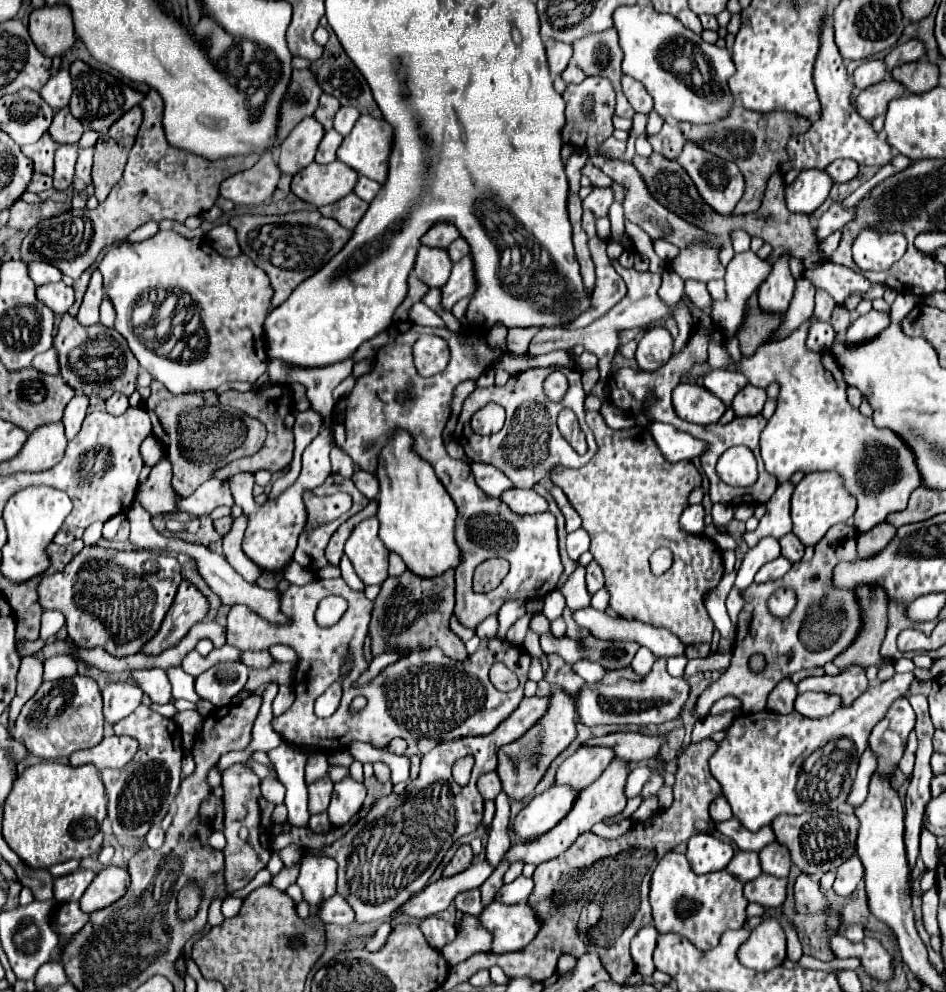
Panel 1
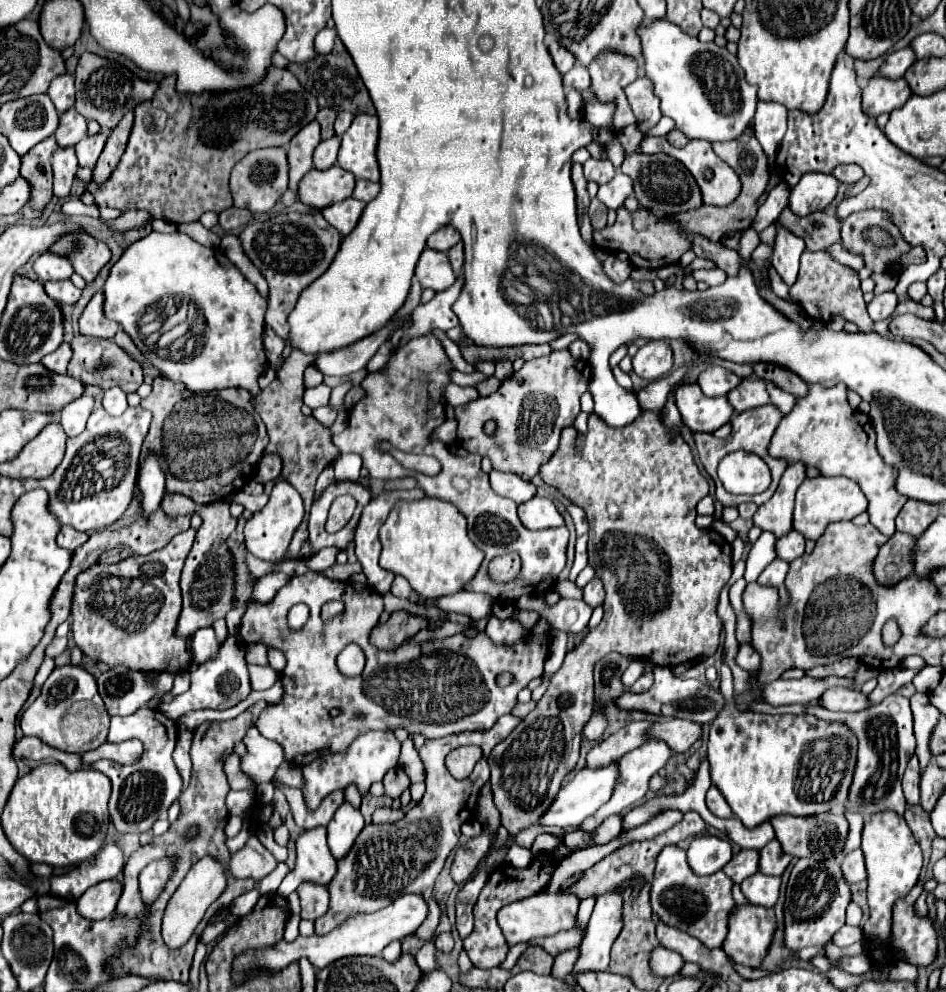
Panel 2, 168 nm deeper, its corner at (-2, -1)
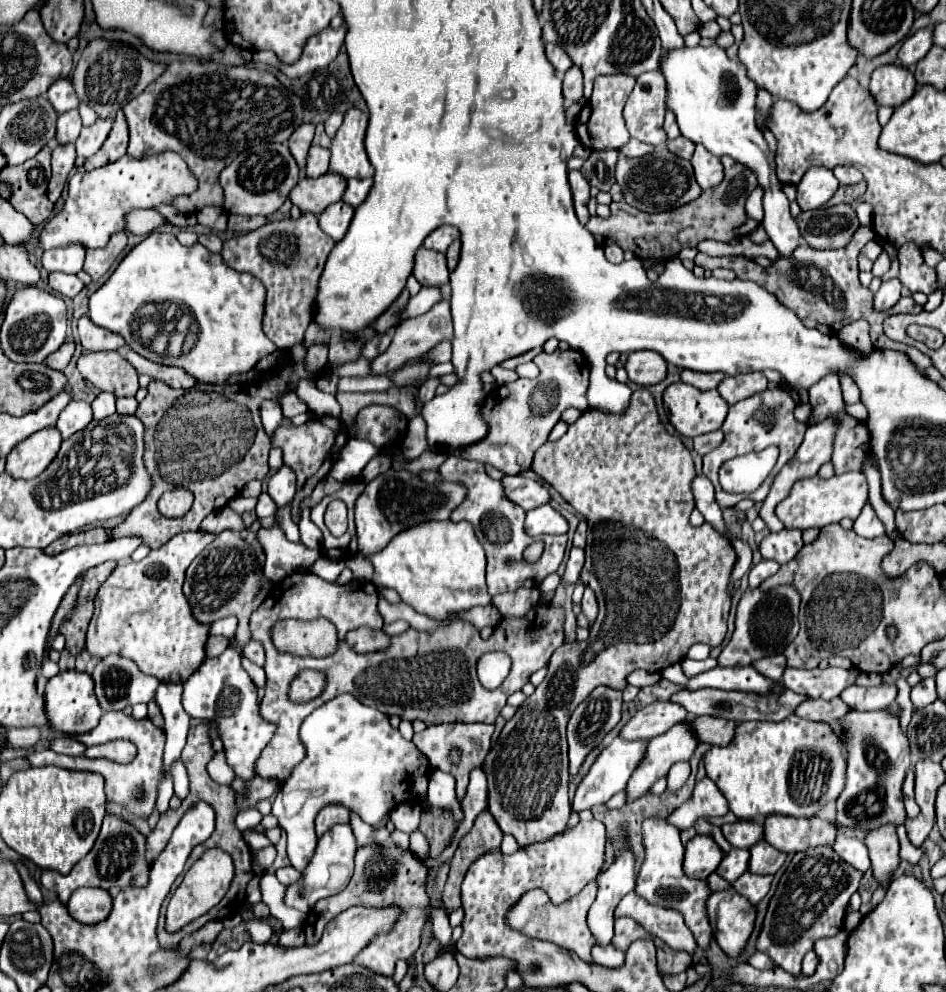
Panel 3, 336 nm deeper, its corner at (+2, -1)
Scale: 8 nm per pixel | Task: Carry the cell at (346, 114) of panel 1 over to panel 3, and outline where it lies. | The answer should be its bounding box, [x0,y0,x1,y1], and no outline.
[325,113,343,137]

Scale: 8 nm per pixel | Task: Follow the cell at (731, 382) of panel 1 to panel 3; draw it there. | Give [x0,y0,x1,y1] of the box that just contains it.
[681,369,725,391]

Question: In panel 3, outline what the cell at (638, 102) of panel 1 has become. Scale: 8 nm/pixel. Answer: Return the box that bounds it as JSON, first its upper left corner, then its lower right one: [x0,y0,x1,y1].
[625,71,667,145]

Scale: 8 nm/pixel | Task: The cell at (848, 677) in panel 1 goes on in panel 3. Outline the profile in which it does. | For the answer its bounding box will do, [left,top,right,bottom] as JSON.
[661,663,773,691]

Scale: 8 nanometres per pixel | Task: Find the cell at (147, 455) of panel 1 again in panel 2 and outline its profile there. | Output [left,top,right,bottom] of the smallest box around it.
[139,453,165,513]

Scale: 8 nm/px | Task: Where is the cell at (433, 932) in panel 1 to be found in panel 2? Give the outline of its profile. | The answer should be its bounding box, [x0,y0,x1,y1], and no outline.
[433,933,453,953]

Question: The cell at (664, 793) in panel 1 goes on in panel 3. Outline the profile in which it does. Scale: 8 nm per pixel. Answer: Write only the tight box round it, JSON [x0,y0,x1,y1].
[669,777,727,830]

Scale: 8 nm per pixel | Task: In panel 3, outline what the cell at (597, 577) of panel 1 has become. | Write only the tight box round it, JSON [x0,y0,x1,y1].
[583,587,597,623]

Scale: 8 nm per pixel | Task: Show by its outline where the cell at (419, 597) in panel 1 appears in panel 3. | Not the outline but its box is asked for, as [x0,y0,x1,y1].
[345,627,389,653]

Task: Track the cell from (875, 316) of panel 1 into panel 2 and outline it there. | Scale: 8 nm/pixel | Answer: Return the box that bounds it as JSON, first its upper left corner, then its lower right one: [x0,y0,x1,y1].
[867,291,897,321]

